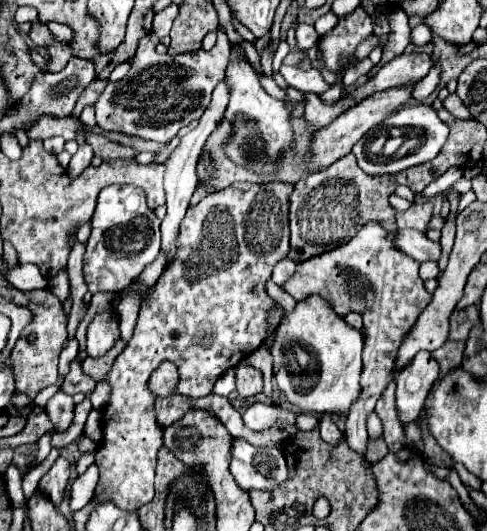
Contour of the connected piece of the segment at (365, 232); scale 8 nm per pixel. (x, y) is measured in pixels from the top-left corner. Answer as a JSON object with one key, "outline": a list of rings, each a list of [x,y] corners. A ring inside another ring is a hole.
{"outline":[[[367,222],[357,232],[353,240],[341,244],[339,248],[305,260],[297,266],[295,276],[283,286],[297,302],[309,296],[321,296],[331,308],[345,316],[347,312],[361,312],[363,316],[363,336],[365,336],[365,354],[363,354],[363,396],[351,408],[351,416],[345,422],[345,440],[353,452],[365,460],[367,452],[367,416],[375,410],[375,402],[387,388],[387,384],[397,374],[395,358],[397,350],[403,344],[407,332],[415,326],[415,320],[431,302],[431,294],[425,290],[423,280],[419,278],[419,262],[411,260],[405,252],[395,246],[395,232],[387,232],[377,222]],[[355,274],[363,282],[363,290],[351,292],[349,276]]]}

